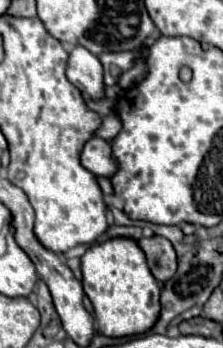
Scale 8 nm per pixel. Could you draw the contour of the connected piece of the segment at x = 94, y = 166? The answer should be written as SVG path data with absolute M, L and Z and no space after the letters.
M91 138L81 152L81 164L97 176L111 178L117 172L117 160L113 158L111 152L113 150L109 140Z

